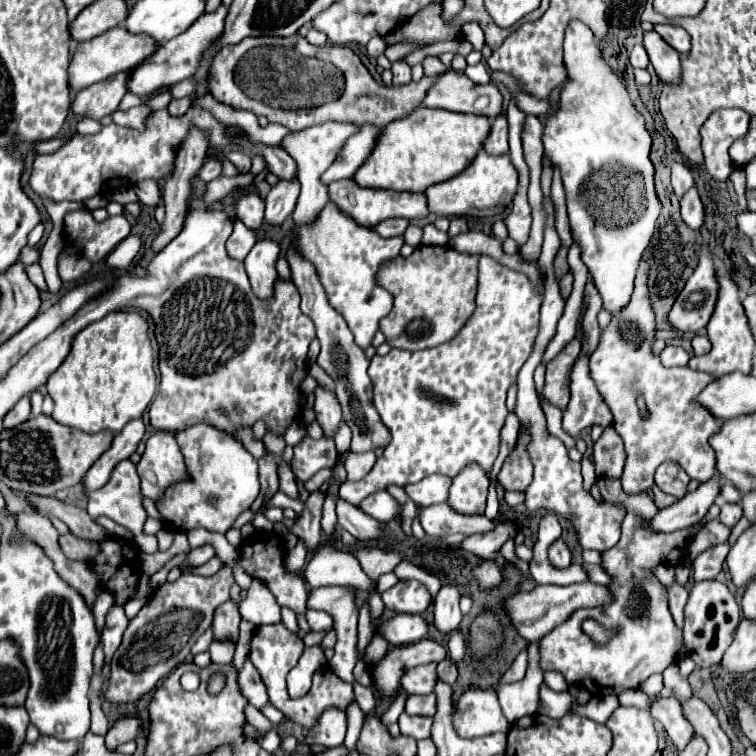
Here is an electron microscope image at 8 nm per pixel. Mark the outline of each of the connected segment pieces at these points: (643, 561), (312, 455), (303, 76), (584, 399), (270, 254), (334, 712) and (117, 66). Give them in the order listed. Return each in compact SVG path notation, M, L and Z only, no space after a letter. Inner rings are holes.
M601 477L597 485L603 499L621 503L627 509L619 543L603 553L603 567L613 577L609 587L613 589L615 601L601 609L579 609L563 625L545 635L539 641L539 667L541 671L561 671L567 683L581 683L591 695L619 695L627 689L639 689L649 675L663 673L663 669L677 661L677 643L683 641L681 631L677 631L669 613L665 587L661 587L661 583L645 569L665 563L667 557L681 557L687 541L691 541L699 529L689 527L675 533L653 533L649 531L647 521L657 513L657 507L647 493L625 495L621 483L609 477ZM585 619L595 619L603 627L617 629L617 633L605 647L597 647L597 643L581 629Z
M305 437L299 445L295 445L295 457L291 469L297 479L303 483L309 481L319 469L333 467L337 461L337 449L333 439L321 437L319 441Z
M299 33L291 37L247 37L237 45L223 47L211 67L211 79L209 79L209 91L211 95L235 109L253 111L257 115L265 115L271 123L281 123L291 131L299 131L311 125L321 125L325 121L343 121L343 123L373 123L375 127L385 127L389 121L407 117L413 109L419 107L425 93L433 85L433 77L423 77L419 83L407 83L405 87L385 87L379 85L367 67L359 61L359 57L353 53L353 49L345 45L323 45L315 47L309 45L305 37ZM341 73L345 77L345 89L341 95Z
M585 355L585 359L577 359L573 367L571 401L563 415L563 429L577 437L581 429L595 423L607 427L613 423L613 415L589 375L589 357Z
M271 239L257 241L245 259L245 269L251 279L251 287L255 295L261 299L269 299L273 295L273 285L277 279L275 261L279 257L279 245Z
M327 709L319 723L313 729L303 729L301 725L295 725L293 721L283 721L279 727L279 735L295 735L299 743L305 745L325 745L325 747L339 747L343 745L345 739L345 729L347 729L347 715L339 709Z
M113 27L85 43L79 43L79 47L75 49L71 61L69 61L69 89L73 91L81 91L97 81L103 81L115 73L129 73L133 67L137 67L145 57L149 57L149 53L153 53L157 47L157 43L153 39L149 39L149 35L133 35L129 31L125 31L123 27Z

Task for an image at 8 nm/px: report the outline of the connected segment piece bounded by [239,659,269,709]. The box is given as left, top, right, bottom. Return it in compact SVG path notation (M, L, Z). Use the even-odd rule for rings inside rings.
M245 659L241 671L239 671L239 687L241 693L249 699L249 703L257 709L261 709L263 705L267 705L269 697L267 697L267 687L261 681L261 677L257 675L257 669L253 667L253 663L249 663L249 659Z

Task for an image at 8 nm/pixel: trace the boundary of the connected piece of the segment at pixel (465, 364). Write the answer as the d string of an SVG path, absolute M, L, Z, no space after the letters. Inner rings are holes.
M481 255L477 307L457 337L453 337L449 343L415 353L391 349L385 357L375 355L369 365L373 407L377 409L383 425L391 431L391 443L385 447L383 455L377 457L373 469L363 479L345 481L339 487L341 499L357 505L367 495L383 491L389 483L403 487L433 473L455 477L469 463L479 463L489 473L499 453L499 431L509 413L505 407L507 389L517 381L517 373L533 349L533 341L539 331L541 301L543 285L533 287L525 275L501 267L489 255Z

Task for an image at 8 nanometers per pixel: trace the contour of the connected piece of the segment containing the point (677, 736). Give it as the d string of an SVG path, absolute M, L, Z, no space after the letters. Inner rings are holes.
M659 699L653 703L651 707L653 717L665 727L667 735L671 737L673 745L683 751L687 747L687 743L693 739L695 729L693 725L685 719L683 715L683 707L677 699Z

